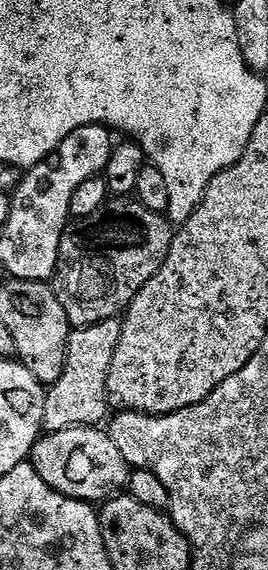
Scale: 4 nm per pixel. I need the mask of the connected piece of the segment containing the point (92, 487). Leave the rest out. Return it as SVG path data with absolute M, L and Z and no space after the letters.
M69 427L43 434L30 452L29 462L53 491L91 505L117 496L129 484L132 468L105 430Z

